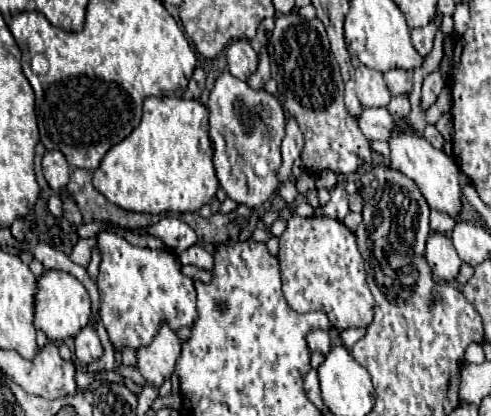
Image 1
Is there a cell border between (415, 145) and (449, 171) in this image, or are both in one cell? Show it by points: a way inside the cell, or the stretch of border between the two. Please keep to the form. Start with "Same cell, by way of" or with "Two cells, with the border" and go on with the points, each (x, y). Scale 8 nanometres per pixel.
Same cell, by way of (447, 168)

